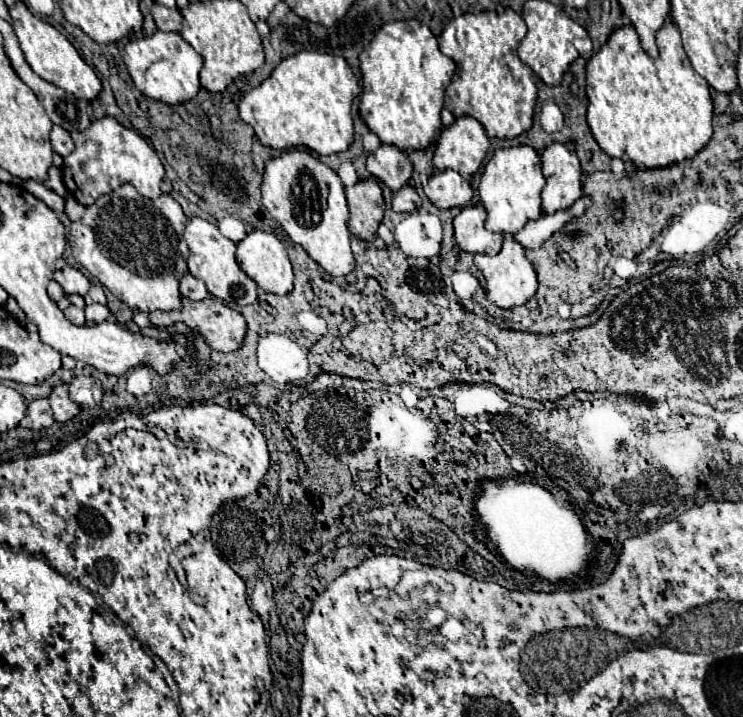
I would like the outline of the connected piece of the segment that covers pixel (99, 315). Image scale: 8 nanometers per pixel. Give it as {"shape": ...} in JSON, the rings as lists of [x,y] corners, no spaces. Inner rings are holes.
{"shape":[[[91,303],[85,307],[85,317],[87,317],[87,323],[103,323],[111,317],[109,309],[105,305],[99,305],[99,303]]]}

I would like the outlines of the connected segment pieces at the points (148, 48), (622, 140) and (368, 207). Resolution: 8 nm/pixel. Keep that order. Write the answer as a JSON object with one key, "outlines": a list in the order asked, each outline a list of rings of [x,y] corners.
{"outlines":[[[[157,31],[143,39],[129,41],[123,49],[123,59],[135,87],[151,99],[163,101],[167,105],[179,105],[193,99],[201,89],[199,71],[203,67],[203,57],[195,53],[195,49],[183,41],[179,33]]],[[[673,21],[657,31],[657,49],[659,55],[649,57],[641,49],[635,29],[625,25],[587,63],[585,93],[589,101],[589,129],[609,157],[635,163],[637,169],[657,169],[691,161],[713,135],[709,85],[691,67]]],[[[361,179],[353,187],[345,187],[347,203],[349,203],[349,231],[363,239],[373,241],[375,231],[385,213],[385,201],[381,187],[375,179]]]]}

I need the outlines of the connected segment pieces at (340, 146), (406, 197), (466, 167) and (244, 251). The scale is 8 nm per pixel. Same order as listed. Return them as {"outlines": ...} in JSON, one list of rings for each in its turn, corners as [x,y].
{"outlines":[[[[303,51],[293,55],[291,59],[281,61],[275,71],[265,79],[259,87],[245,93],[239,103],[241,119],[255,129],[257,139],[277,151],[307,147],[319,155],[335,155],[347,151],[353,141],[353,121],[351,121],[351,105],[355,95],[359,95],[359,83],[343,57],[333,57],[329,53],[311,53]]],[[[411,185],[403,187],[401,191],[397,191],[397,193],[393,195],[393,211],[413,213],[413,211],[417,211],[419,207],[421,207],[421,199],[419,199],[417,191],[415,191]]],[[[459,117],[439,135],[433,155],[433,167],[439,171],[453,169],[465,179],[479,171],[489,149],[489,137],[483,125],[473,117]]],[[[251,231],[237,243],[235,259],[263,291],[275,295],[287,295],[293,291],[291,261],[273,233]]]]}

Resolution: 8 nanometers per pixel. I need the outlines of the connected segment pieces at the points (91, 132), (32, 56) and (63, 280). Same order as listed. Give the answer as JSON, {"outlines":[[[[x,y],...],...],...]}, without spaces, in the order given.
{"outlines":[[[[111,117],[95,119],[85,131],[71,133],[75,151],[63,159],[63,183],[67,191],[85,207],[93,205],[101,195],[115,191],[119,185],[131,183],[143,197],[157,199],[161,195],[161,179],[165,175],[163,163],[147,141],[133,129],[123,127]]],[[[17,1],[13,7],[9,7],[9,15],[13,19],[13,31],[19,39],[19,47],[29,63],[29,67],[45,81],[65,89],[67,93],[73,93],[79,99],[91,101],[101,91],[101,81],[95,75],[95,71],[79,57],[75,47],[69,43],[65,35],[61,35],[55,27],[51,27],[47,21],[35,17],[23,1]]],[[[65,265],[63,269],[55,271],[55,281],[63,287],[63,291],[69,293],[77,293],[77,295],[87,295],[89,291],[89,279],[77,269],[77,267],[69,267]]]]}

